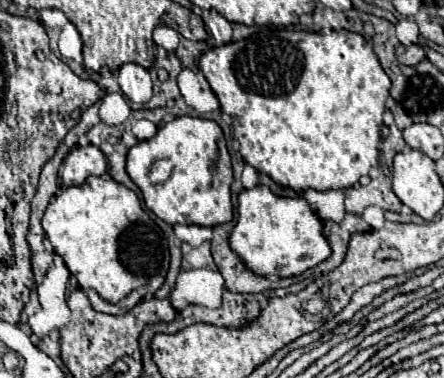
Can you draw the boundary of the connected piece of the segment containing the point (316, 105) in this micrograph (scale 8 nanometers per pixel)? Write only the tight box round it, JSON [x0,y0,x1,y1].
[200,26,390,192]

